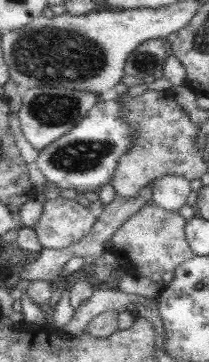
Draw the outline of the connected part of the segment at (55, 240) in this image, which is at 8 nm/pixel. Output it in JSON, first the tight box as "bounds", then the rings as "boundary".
{"bounds":[33,196,96,250],"boundary":[[[58,196],[45,201],[42,218],[33,229],[43,247],[60,250],[80,242],[96,221],[88,207]]]}

